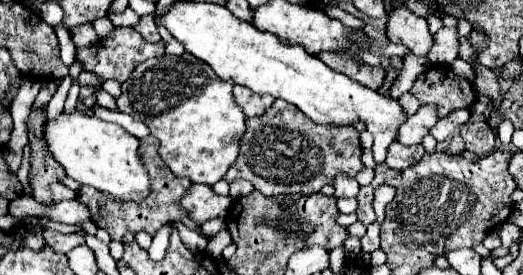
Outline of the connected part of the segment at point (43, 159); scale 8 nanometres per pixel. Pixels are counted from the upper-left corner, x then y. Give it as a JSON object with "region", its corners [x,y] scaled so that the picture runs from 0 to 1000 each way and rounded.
{"region":[[[63,396],[59,425],[55,425],[55,520],[59,520],[59,622],[63,622],[63,716],[82,738],[101,753],[105,724],[101,702],[94,687],[98,665],[113,665],[124,636],[120,607],[113,607],[113,593],[98,571],[98,556],[90,556],[90,513],[86,513],[86,433],[90,418],[82,404],[71,411],[71,396]]]}

